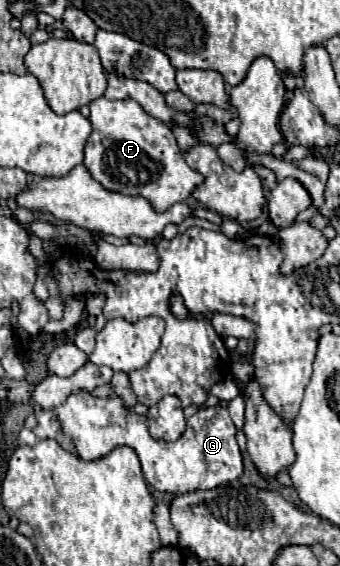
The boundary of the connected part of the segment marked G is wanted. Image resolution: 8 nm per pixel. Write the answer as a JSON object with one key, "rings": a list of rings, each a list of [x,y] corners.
{"rings":[[[78,391],[68,395],[68,399],[54,411],[56,421],[72,439],[80,459],[100,459],[114,447],[128,445],[142,459],[146,481],[158,491],[178,495],[196,489],[214,489],[242,475],[242,453],[236,443],[236,427],[228,415],[228,409],[222,405],[204,407],[194,413],[186,423],[186,431],[174,443],[154,439],[148,433],[146,417],[132,413],[118,395],[94,397],[90,391]]]}

